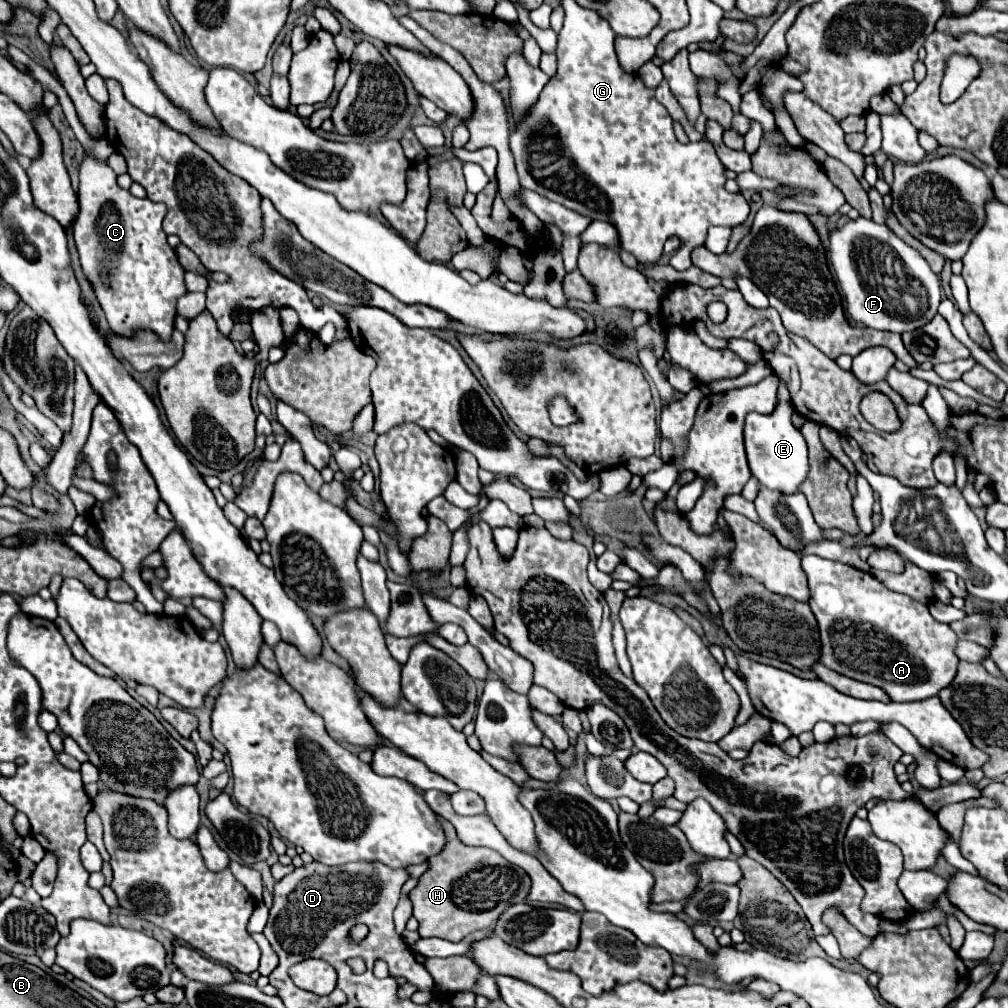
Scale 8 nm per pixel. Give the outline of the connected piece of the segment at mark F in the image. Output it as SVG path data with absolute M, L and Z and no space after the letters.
M858 217L856 221L848 221L842 229L830 231L826 261L846 301L846 313L858 325L906 333L924 327L938 311L942 297L940 279L926 259L886 225Z

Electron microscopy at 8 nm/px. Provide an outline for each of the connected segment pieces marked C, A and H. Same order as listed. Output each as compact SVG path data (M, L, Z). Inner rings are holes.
M86 153L80 165L80 215L74 223L74 241L80 253L80 263L94 285L98 301L106 313L108 325L118 335L132 335L134 329L152 329L162 339L170 339L174 331L176 317L176 299L186 293L184 285L184 269L176 259L174 249L166 241L166 233L162 231L162 219L166 215L164 203L152 203L150 199L138 199L130 195L130 191L118 187L116 173L108 167L106 161L94 159Z
M806 555L802 557L802 569L808 575L808 585L810 585L810 607L812 613L818 621L820 629L820 641L822 641L822 651L820 651L820 663L830 667L832 671L846 675L850 679L862 681L876 685L884 689L884 693L892 701L920 701L928 699L932 695L938 695L942 687L948 687L956 675L956 655L952 647L956 647L956 633L944 625L938 623L930 611L928 605L886 589L874 575L848 567L844 563L836 563L830 559L822 559L816 555ZM836 625L862 625L862 629L880 629L880 631L830 631L836 629Z
M438 817L448 843L434 855L430 869L420 877L420 883L410 891L414 917L420 923L420 937L440 937L452 943L462 941L468 933L490 925L510 905L524 903L530 891L530 877L524 869L506 861L498 851L488 847L466 847L456 837L450 821Z

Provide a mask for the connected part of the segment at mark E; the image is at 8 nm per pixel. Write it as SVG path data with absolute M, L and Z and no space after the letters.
M780 383L780 403L772 415L748 413L744 421L744 443L752 475L768 489L778 489L784 493L796 493L798 485L808 475L808 447L798 429L792 427L790 415L794 407L788 397L788 389Z

